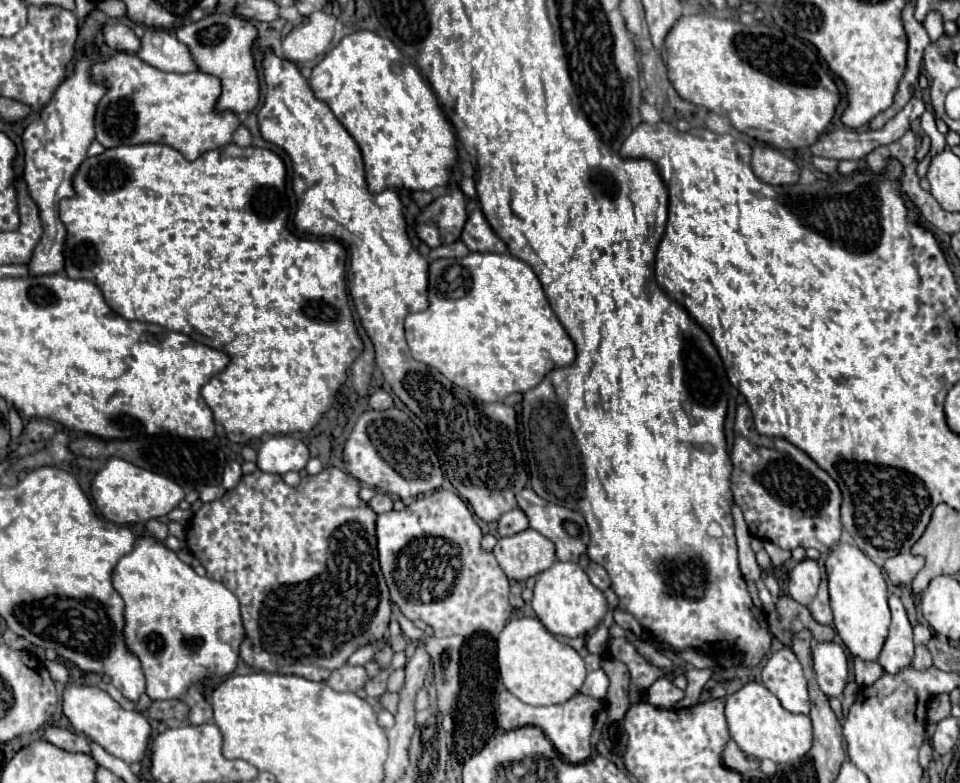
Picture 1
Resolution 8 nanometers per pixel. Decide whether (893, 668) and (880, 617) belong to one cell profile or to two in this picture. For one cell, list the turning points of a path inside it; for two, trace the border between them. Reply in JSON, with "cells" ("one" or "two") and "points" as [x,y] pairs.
{"cells":"two","points":[[878,663],[879,656],[881,655],[881,650],[883,650],[885,640],[887,640],[889,626],[892,622],[891,611],[888,605],[888,595]]}

